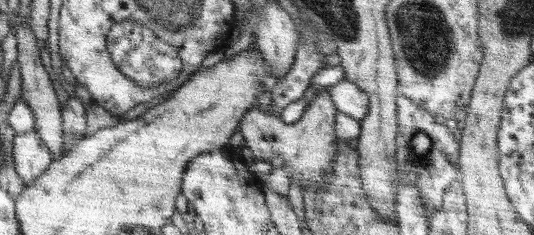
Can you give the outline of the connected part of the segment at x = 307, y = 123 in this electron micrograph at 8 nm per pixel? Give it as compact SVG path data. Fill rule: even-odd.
M322 90L308 102L304 115L295 123L286 124L279 115L268 115L262 108L254 107L242 117L241 126L237 129L246 142L245 150L252 153L254 160L282 159L283 168L288 168L290 185L298 184L302 194L310 187L316 191L320 191L320 187L328 187L328 175L332 173L331 167L338 155L336 119L339 112L333 97L328 90Z

